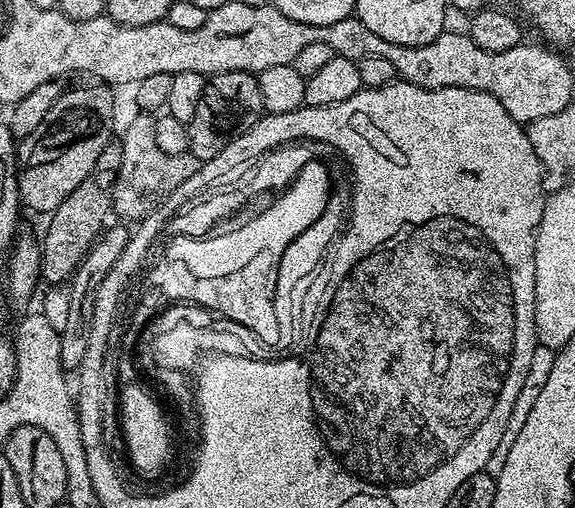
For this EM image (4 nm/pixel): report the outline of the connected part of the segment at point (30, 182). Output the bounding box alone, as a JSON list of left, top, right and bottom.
[16,85,115,212]

